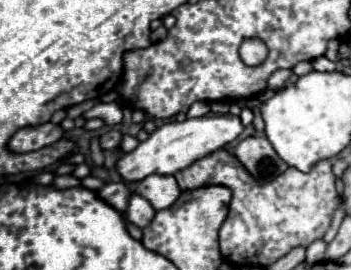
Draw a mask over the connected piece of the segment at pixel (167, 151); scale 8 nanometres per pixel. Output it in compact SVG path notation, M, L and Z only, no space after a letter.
M205 115L199 119L187 119L183 123L165 123L163 127L155 129L149 139L141 141L131 153L123 153L119 157L117 173L127 183L139 183L149 175L175 175L177 171L231 143L241 131L243 125L239 117L233 115Z

